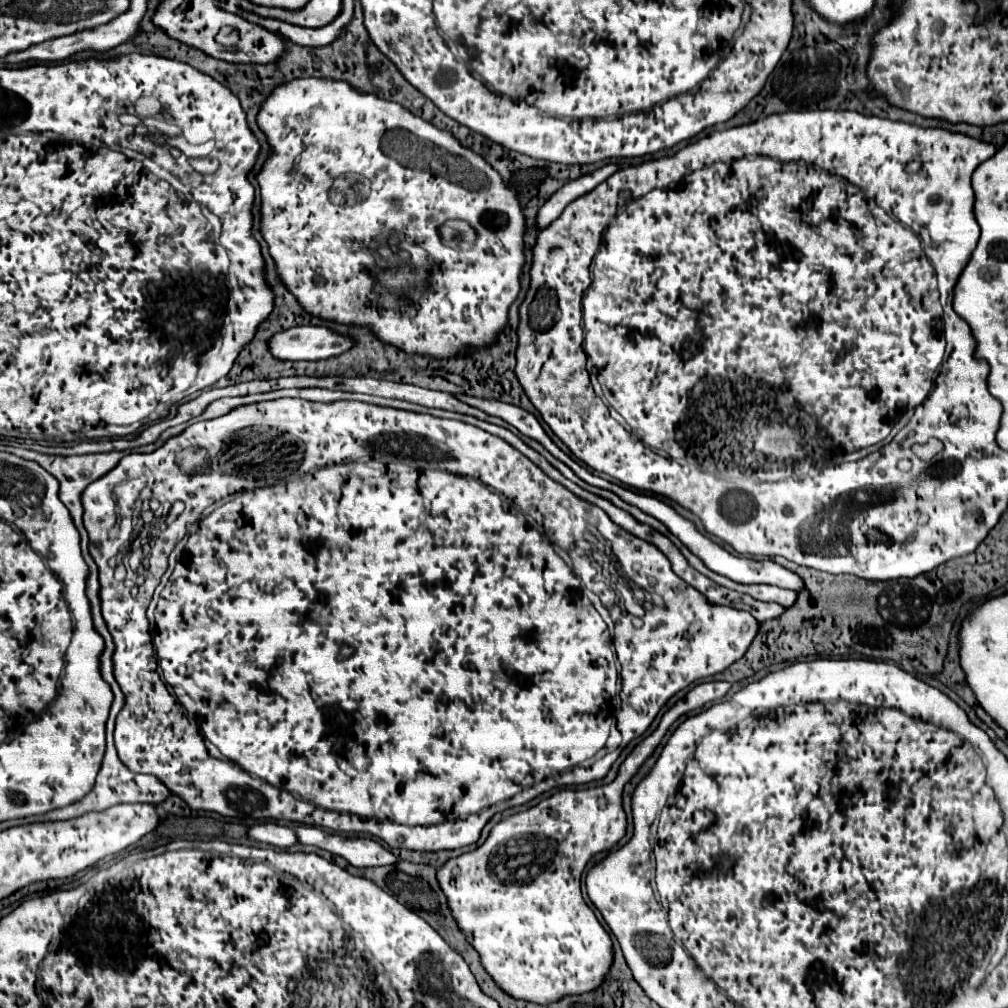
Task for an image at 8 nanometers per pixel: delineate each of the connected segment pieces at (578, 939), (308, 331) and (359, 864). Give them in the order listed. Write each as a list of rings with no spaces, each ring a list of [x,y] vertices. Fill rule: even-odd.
[[[702,682],[694,686],[684,700],[676,702],[662,716],[658,728],[630,752],[612,784],[586,790],[561,789],[554,796],[538,802],[536,806],[500,820],[480,848],[448,860],[438,870],[438,882],[448,898],[448,904],[452,906],[452,914],[458,926],[464,930],[468,942],[480,952],[480,960],[486,972],[510,996],[536,1004],[548,1004],[560,1000],[566,994],[580,994],[600,986],[604,974],[612,964],[612,942],[608,932],[600,926],[596,914],[580,896],[580,878],[584,866],[594,854],[610,850],[624,836],[626,816],[622,812],[622,788],[638,772],[642,762],[654,752],[668,728],[682,714],[722,700],[728,694],[730,686],[730,682]]]
[[[296,326],[270,340],[270,352],[282,360],[324,360],[344,354],[356,342],[328,326]]]
[[[296,826],[296,834],[298,834],[300,844],[316,846],[316,848],[328,850],[332,854],[338,854],[356,868],[390,866],[400,860],[396,854],[382,848],[382,844],[378,844],[376,840],[370,840],[370,838],[358,838],[358,836],[344,838],[344,836],[330,834],[320,828],[312,828],[312,826]]]

